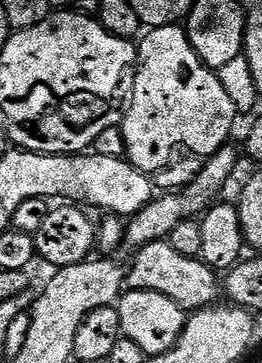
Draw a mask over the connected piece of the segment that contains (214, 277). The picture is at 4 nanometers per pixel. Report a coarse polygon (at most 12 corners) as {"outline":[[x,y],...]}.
{"outline":[[148,243],[127,271],[132,290],[163,293],[187,313],[218,302],[218,272]]}

